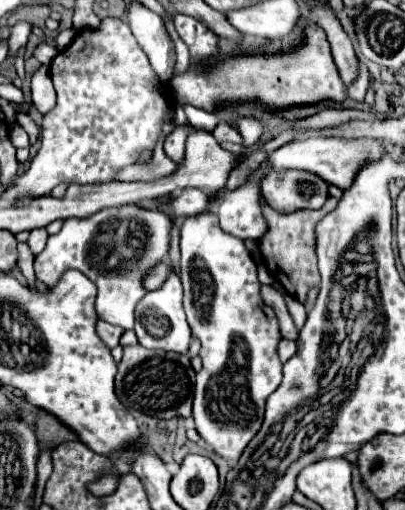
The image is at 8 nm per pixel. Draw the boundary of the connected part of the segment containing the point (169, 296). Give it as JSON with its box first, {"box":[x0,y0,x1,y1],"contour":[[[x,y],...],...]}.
{"box":[135,273,191,353],"contour":[[[171,273],[161,289],[147,293],[135,309],[135,333],[143,347],[147,349],[163,349],[173,353],[187,353],[191,343],[191,327],[183,309],[183,287],[181,279]]]}

